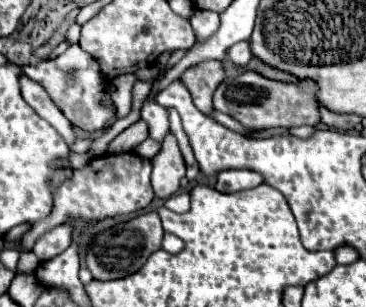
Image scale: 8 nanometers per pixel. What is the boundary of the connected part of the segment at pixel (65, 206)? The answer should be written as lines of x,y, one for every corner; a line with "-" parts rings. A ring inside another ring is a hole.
134,151
120,153
120,155
102,155
94,159
84,169
76,169
72,177
68,177
56,191
54,191
54,209
52,213
34,223
24,237
20,239
20,245
24,251
30,251
38,237
48,233
50,229
62,225
66,217
84,217
84,219
106,219
116,215
128,215
138,209
148,207
148,203
154,199
154,191
150,185
150,171
152,165
148,159
136,155

